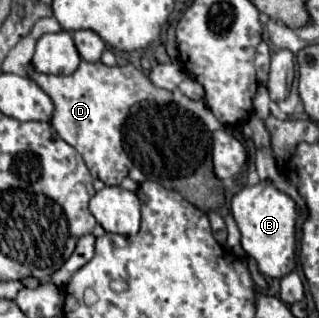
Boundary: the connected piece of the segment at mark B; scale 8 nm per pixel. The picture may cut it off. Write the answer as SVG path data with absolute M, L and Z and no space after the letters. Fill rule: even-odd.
M262 181L254 187L246 187L232 197L232 217L242 229L242 247L256 259L260 273L268 277L284 277L296 267L296 205L278 191L270 181Z

